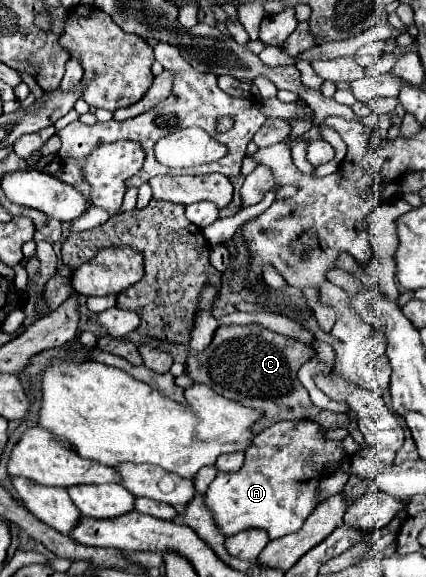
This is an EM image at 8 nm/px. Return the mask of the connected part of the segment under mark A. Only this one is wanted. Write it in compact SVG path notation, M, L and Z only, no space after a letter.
M293 420L277 422L255 436L251 448L245 454L245 464L239 472L233 472L233 474L219 472L217 474L217 478L211 482L211 486L205 494L207 496L205 504L213 512L213 518L225 536L233 536L247 528L261 528L269 534L271 540L293 534L303 526L305 518L317 506L319 482L331 474L335 474L339 460L343 460L343 456L347 456L347 454L343 452L341 442L327 440L325 430L321 430L321 426L317 426L315 422L293 422Z

